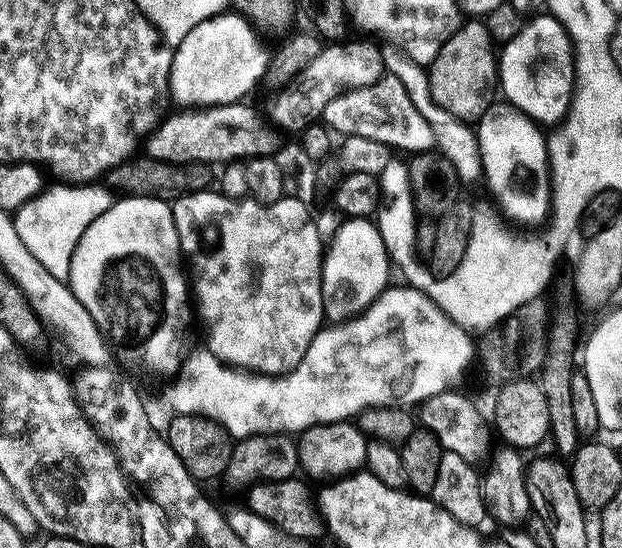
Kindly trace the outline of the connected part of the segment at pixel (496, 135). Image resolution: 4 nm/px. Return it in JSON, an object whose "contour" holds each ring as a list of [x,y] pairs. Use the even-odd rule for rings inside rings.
{"contour":[[[509,103],[491,105],[476,125],[481,172],[485,179],[494,181],[495,195],[518,221],[538,221],[541,217],[543,220],[550,211],[548,141],[538,130],[539,126],[534,121]],[[526,177],[530,180],[531,189],[522,189]]]}

